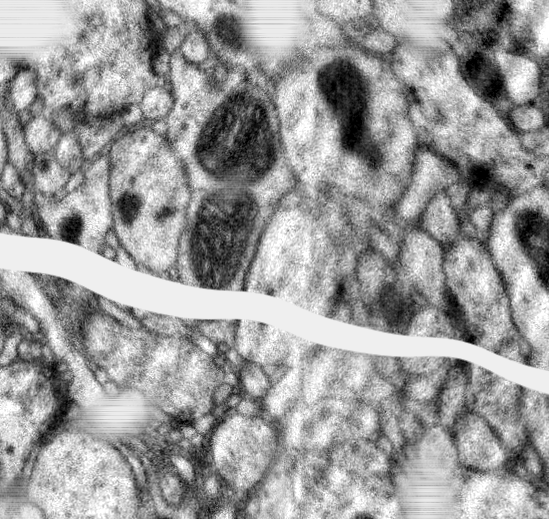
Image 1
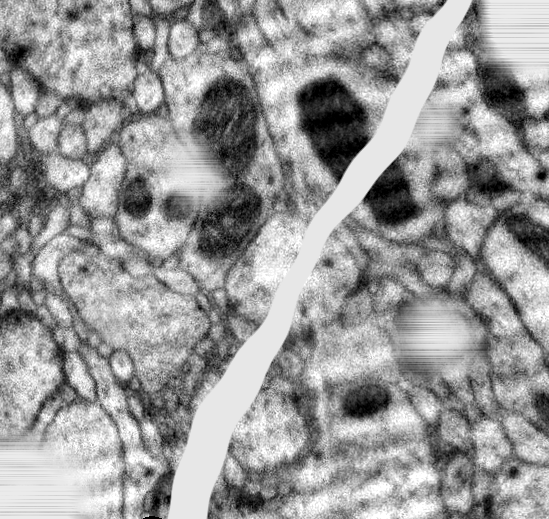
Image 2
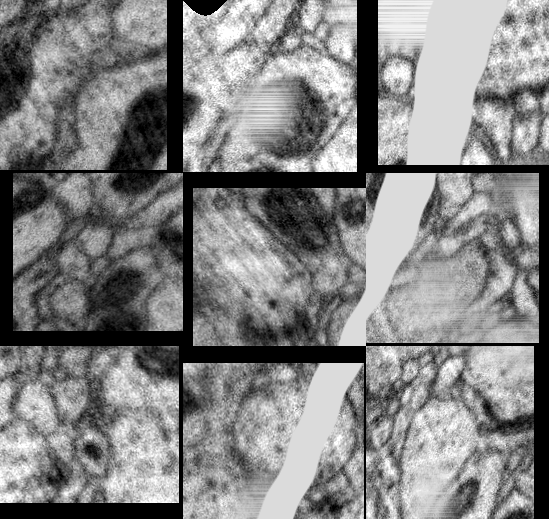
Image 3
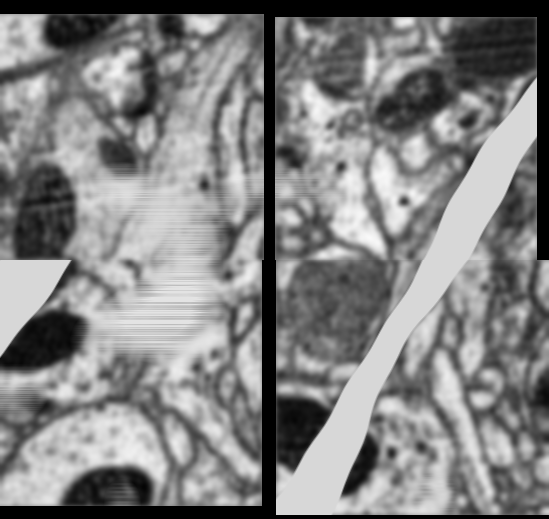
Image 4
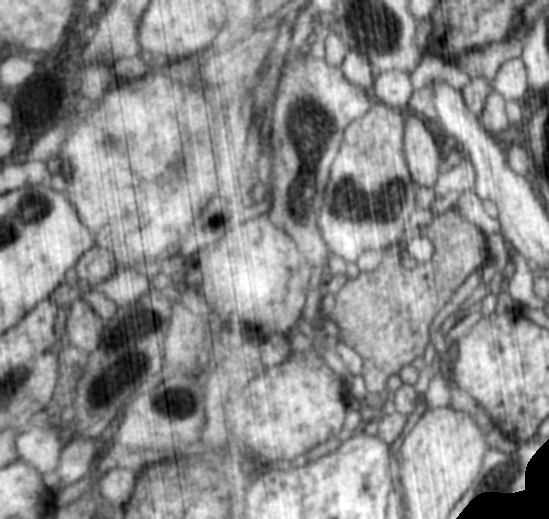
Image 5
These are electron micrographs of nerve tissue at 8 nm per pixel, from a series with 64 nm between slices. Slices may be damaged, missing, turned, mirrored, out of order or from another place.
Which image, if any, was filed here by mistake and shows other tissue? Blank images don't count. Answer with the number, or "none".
4

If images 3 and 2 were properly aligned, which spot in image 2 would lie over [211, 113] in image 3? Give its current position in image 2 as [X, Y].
[289, 118]

